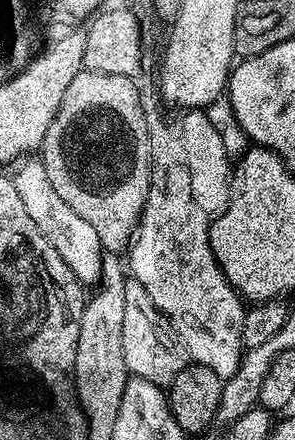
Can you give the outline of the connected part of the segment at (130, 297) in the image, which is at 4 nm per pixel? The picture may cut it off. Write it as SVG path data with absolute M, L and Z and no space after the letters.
M133 277L127 278L124 285L124 361L131 376L144 381L152 381L152 385L163 389L169 388L176 373L180 373L192 362L184 341L178 336L178 331L172 326L168 316L160 309L156 309L152 297L148 297L148 289L144 289L144 285L140 285L140 281Z

